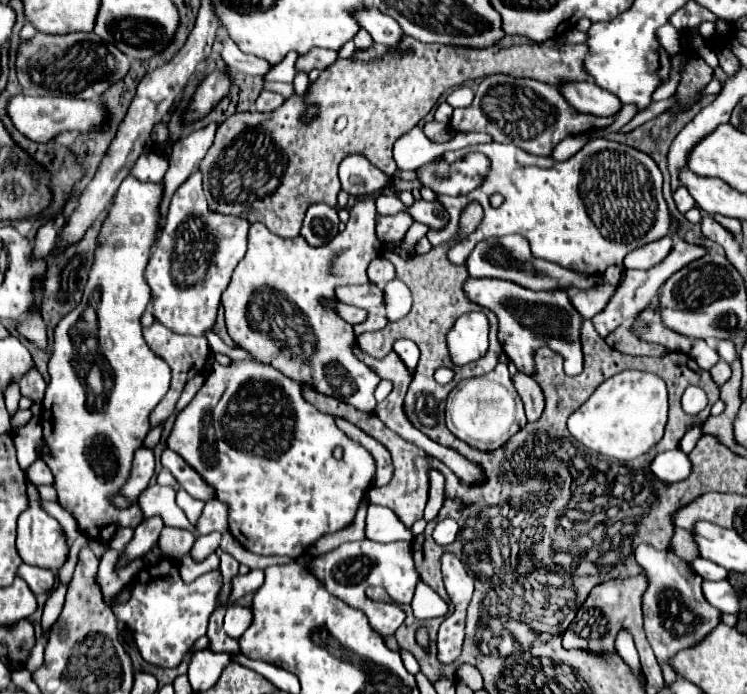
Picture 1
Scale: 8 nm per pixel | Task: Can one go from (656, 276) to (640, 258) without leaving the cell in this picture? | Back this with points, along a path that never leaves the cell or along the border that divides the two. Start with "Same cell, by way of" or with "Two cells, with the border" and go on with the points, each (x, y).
Two cells, with the border (626, 269), (650, 269), (651, 267), (658, 265), (671, 252), (675, 239)

